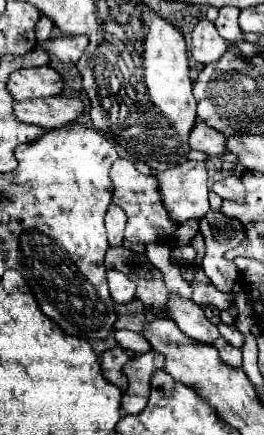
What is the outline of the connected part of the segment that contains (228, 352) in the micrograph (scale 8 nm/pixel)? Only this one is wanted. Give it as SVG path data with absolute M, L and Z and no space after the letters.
M223 337L215 339L215 347L219 349L219 355L221 359L231 365L231 367L241 367L241 349L233 347L229 341L225 341Z

